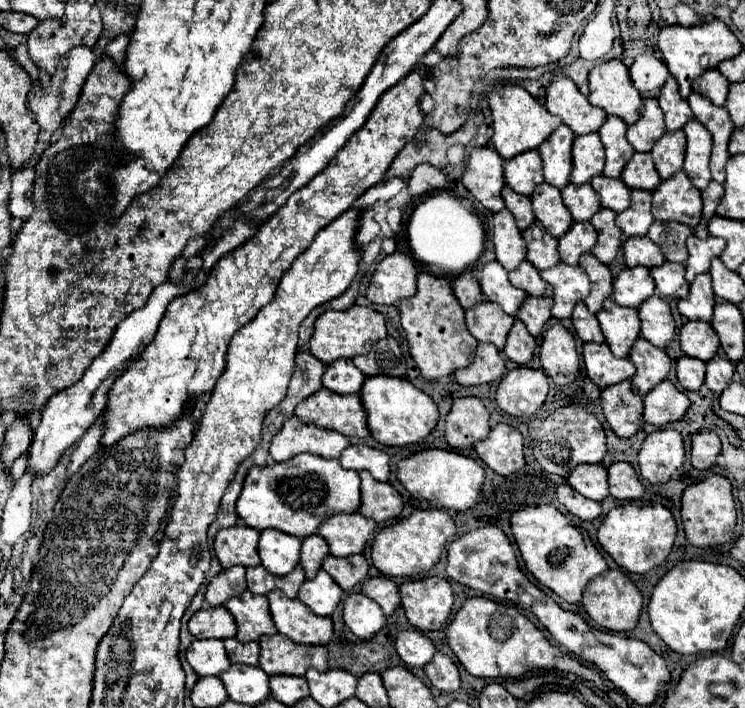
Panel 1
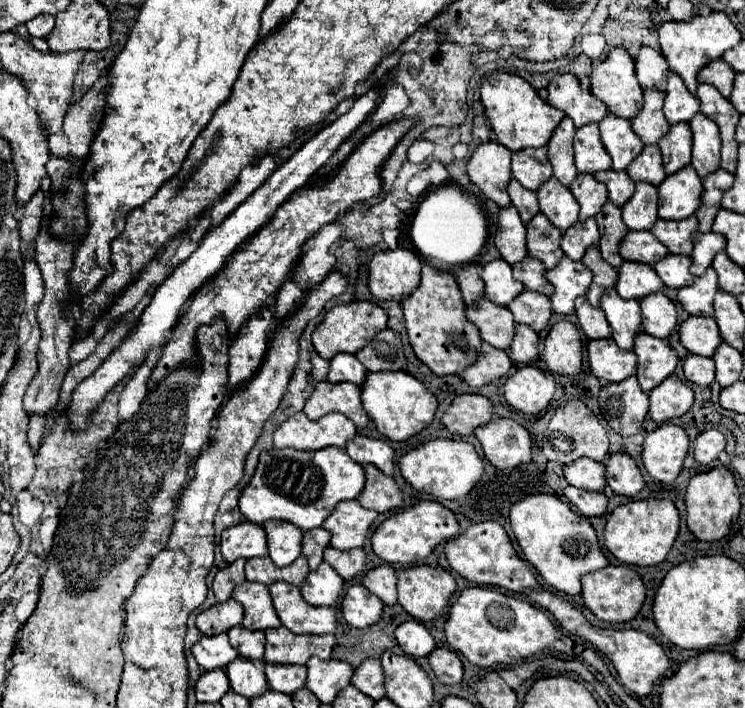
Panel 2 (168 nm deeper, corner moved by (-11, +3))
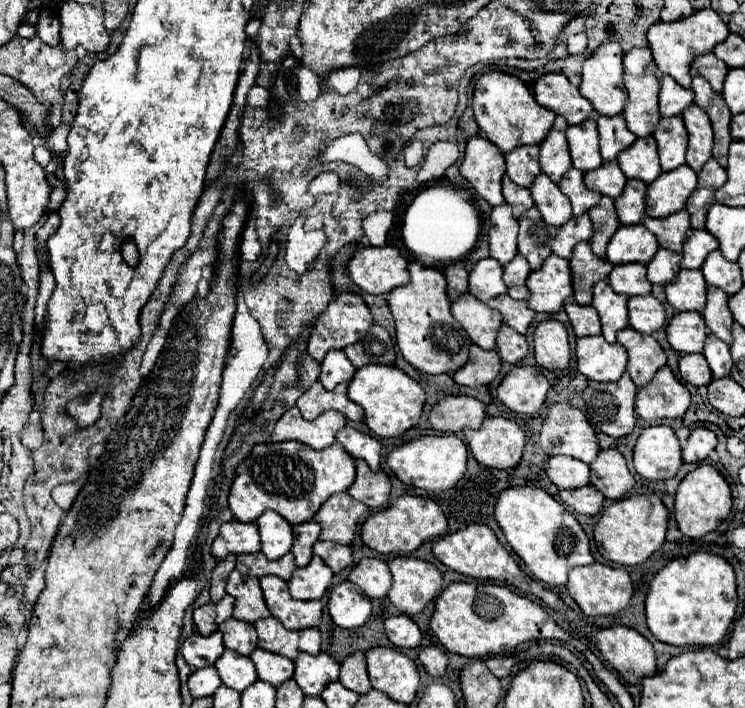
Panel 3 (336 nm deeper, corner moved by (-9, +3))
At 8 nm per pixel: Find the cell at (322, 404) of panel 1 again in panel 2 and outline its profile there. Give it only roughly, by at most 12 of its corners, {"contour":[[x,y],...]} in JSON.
{"contour":[[319,383],[303,411],[313,421],[329,411],[369,425],[361,389],[353,383]]}

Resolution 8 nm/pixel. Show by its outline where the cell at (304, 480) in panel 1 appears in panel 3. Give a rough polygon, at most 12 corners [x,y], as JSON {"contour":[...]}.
{"contour":[[257,443],[235,467],[229,509],[309,521],[347,491],[355,461],[337,443]]}

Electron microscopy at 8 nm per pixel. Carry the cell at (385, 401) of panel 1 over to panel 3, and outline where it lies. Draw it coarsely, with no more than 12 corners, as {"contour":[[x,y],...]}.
{"contour":[[395,365],[359,367],[347,397],[377,437],[419,423],[421,385]]}

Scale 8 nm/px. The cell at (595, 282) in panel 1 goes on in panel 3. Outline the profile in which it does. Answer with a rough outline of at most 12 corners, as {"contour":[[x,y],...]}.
{"contour":[[587,241],[575,245],[569,265],[573,297],[589,305],[593,285],[613,265],[593,255]]}

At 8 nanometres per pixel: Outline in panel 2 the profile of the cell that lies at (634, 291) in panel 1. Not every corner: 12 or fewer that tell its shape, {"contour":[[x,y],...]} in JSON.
{"contour":[[625,261],[615,289],[625,299],[661,291],[651,265]]}

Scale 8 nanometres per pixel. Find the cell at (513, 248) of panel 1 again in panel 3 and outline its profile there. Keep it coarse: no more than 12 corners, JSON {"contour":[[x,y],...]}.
{"contour":[[507,203],[491,209],[489,253],[499,263],[517,255],[519,223]]}

